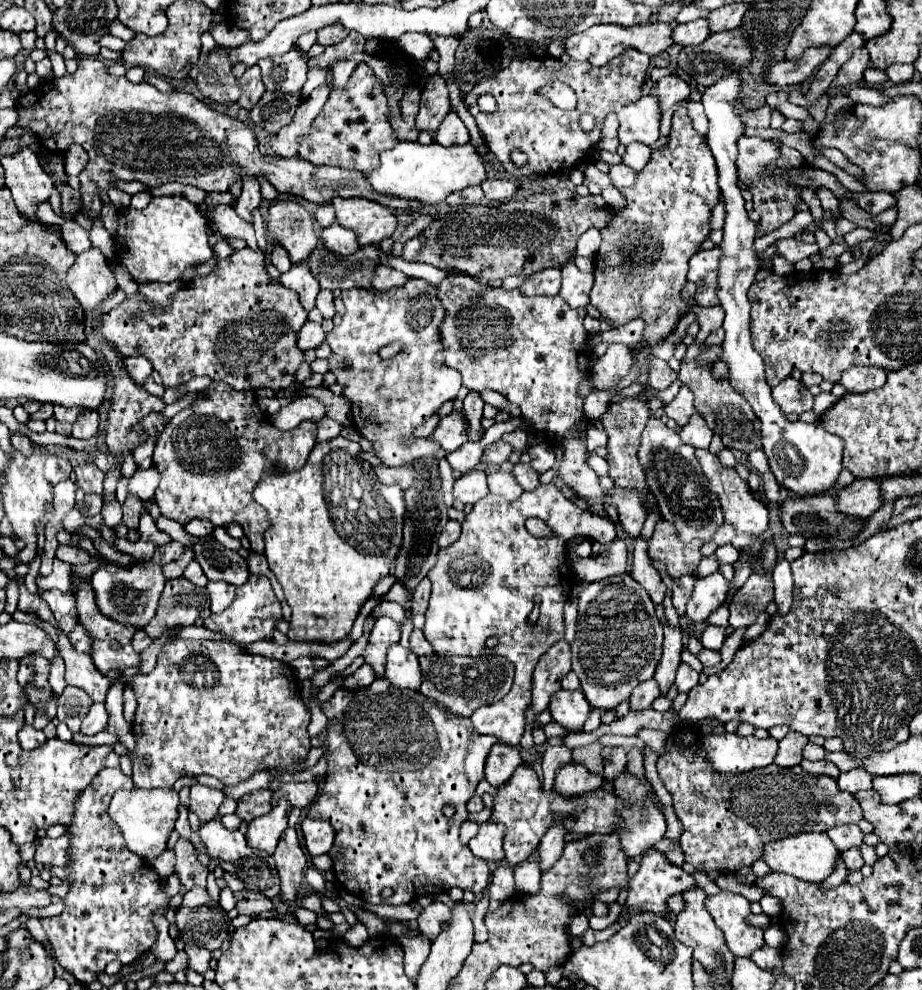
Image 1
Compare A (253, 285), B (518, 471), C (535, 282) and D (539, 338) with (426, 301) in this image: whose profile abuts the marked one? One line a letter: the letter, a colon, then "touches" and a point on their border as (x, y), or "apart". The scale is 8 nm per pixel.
A: apart
B: apart
C: apart
D: touches (441, 340)

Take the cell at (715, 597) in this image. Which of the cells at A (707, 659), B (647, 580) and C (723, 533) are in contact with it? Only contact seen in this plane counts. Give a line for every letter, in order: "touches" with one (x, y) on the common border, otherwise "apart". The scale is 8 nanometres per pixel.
A: apart
B: apart
C: apart

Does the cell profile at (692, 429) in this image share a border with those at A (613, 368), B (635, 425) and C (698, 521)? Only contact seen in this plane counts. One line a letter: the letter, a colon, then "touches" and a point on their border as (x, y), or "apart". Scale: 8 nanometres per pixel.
A: apart
B: apart
C: touches (684, 442)

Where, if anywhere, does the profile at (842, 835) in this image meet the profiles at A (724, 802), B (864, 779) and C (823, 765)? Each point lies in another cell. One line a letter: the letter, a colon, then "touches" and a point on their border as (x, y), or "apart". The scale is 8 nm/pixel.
A: touches (840, 825)
B: apart
C: apart

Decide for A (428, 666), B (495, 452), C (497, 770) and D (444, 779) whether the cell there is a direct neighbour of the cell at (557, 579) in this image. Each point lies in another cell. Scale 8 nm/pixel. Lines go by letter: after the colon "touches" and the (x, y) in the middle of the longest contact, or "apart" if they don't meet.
A: touches (510, 687)
B: apart
C: touches (507, 744)
D: touches (479, 732)

